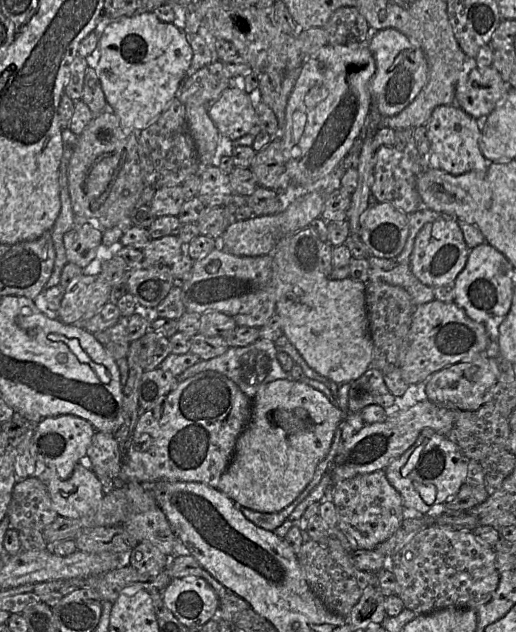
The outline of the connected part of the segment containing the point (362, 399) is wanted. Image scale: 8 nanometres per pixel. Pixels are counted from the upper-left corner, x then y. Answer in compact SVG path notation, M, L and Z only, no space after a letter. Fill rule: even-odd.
M369 367L357 380L350 383L348 412L359 413L369 405L379 405L385 410L393 406L395 396L388 390L383 372Z

